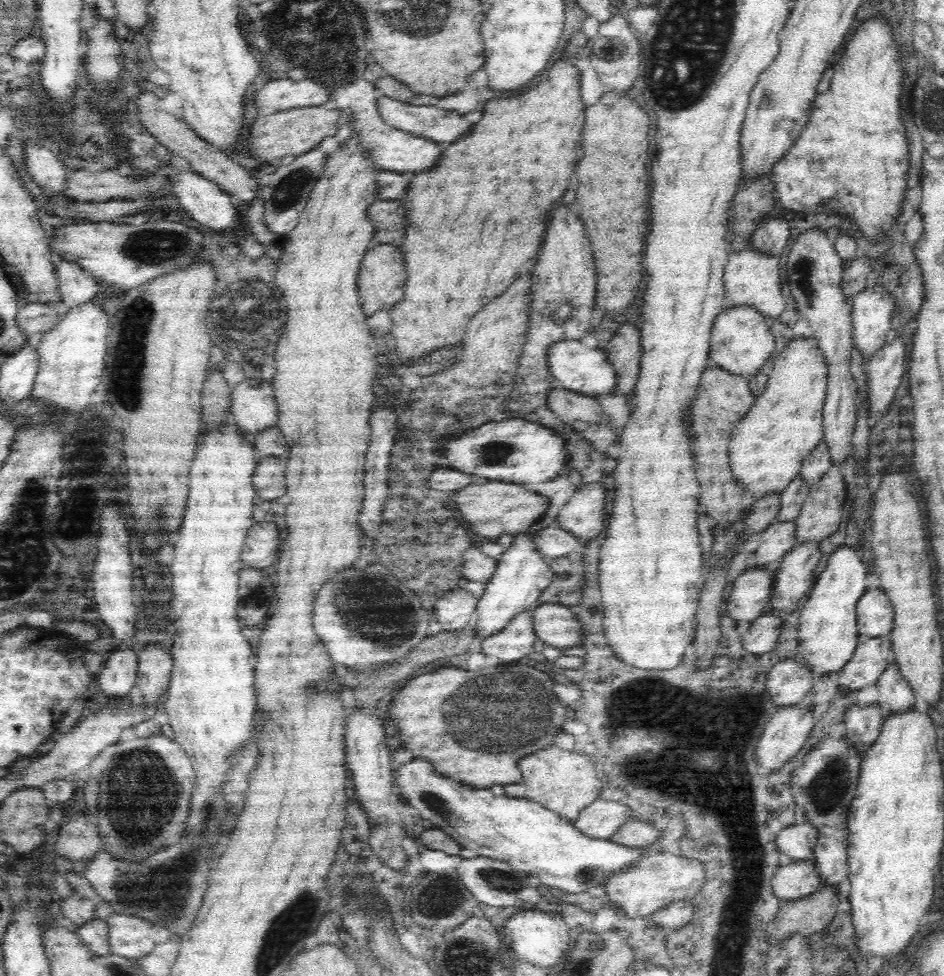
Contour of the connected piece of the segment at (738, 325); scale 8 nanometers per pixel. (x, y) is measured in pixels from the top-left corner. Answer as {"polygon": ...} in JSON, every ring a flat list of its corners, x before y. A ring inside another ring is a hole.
{"polygon":[[748,305,722,308,712,324,709,358,716,366,734,375,750,378,763,370,775,348,774,336,769,332,765,316]]}

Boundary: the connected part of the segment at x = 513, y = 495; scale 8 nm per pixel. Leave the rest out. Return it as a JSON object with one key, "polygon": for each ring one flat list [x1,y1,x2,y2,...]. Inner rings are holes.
{"polygon":[[486,482,466,486,464,490,456,492,454,500,448,500,458,508,458,519,462,520,468,530,491,540,498,539,502,534,518,535,534,528,541,522,549,509,548,499,519,484,502,484,502,482]]}

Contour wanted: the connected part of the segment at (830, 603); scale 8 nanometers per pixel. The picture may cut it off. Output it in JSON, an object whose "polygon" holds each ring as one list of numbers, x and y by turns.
{"polygon":[[842,544,830,555,827,566,816,576,808,600,802,608,797,628,797,644,814,680,838,670,854,656,861,636,856,622,856,604,867,589,867,568,857,551]]}

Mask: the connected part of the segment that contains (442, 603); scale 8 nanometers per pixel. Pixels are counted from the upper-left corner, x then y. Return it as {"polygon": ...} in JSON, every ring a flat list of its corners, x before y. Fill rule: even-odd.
{"polygon":[[454,588,446,598,438,600,434,610,442,630,456,631,468,626,470,618,475,614,478,599,466,590]]}

